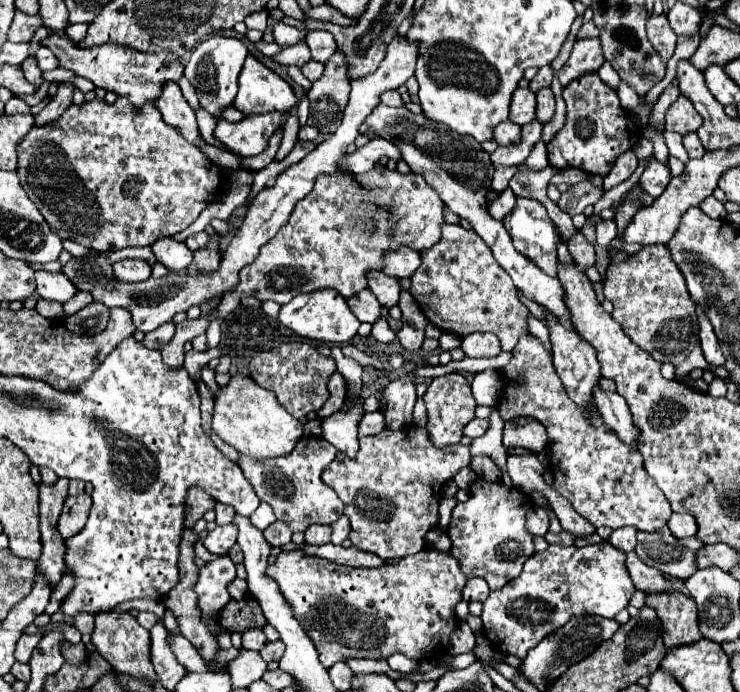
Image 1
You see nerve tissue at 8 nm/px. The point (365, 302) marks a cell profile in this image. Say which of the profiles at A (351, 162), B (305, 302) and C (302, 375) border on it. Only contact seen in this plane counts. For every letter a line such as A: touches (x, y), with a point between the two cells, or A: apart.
A: apart
B: touches (352, 312)
C: apart

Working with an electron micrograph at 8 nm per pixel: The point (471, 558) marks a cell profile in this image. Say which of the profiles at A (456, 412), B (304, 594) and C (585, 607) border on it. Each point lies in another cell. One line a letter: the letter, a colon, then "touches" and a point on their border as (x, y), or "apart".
A: apart
B: touches (458, 565)
C: touches (516, 576)

